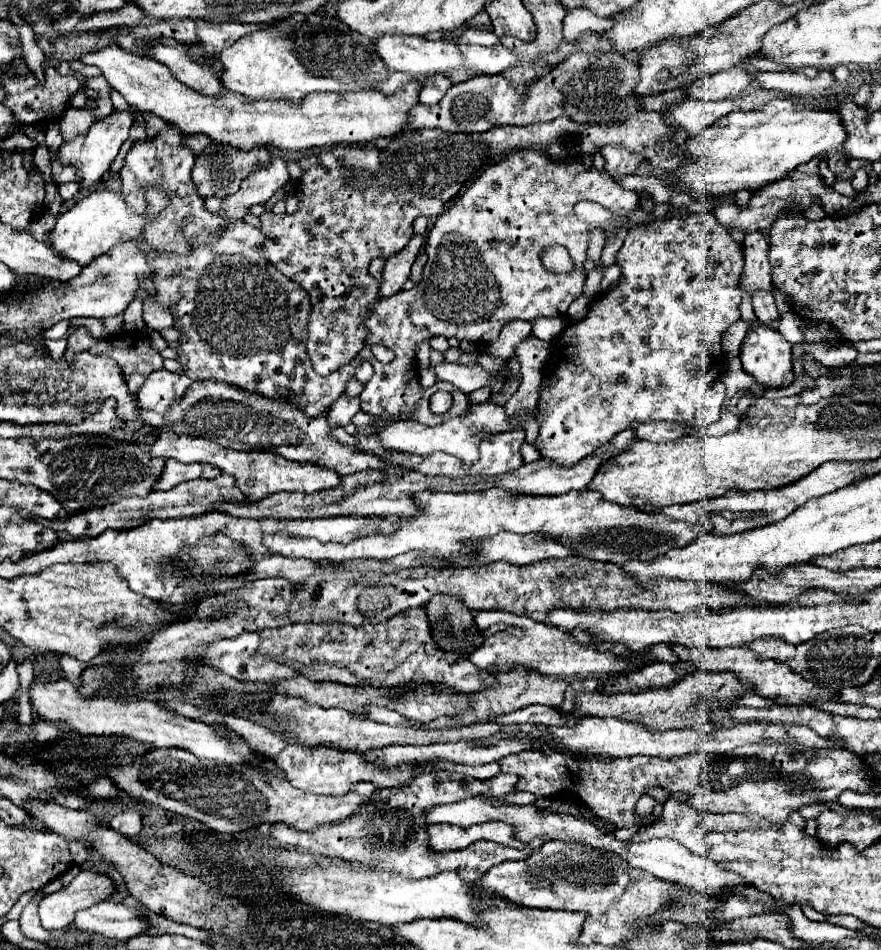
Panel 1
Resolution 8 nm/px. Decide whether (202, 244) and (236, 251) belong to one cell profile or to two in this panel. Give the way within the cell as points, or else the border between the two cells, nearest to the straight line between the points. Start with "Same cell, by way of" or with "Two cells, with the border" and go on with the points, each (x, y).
Same cell, by way of (218, 247)

